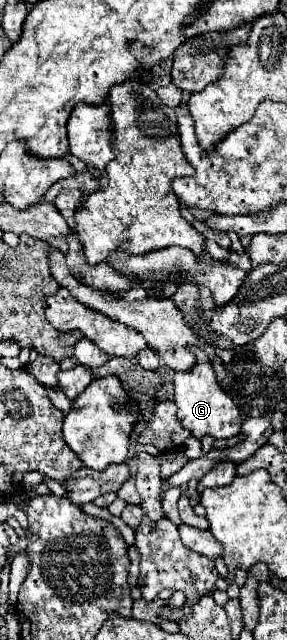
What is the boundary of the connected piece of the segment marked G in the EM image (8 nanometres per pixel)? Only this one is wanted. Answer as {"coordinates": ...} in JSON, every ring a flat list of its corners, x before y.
{"coordinates":[[189,348,197,356,197,364,191,372,175,372,175,404,177,404,177,418,181,424,191,430,191,434,201,440,203,436,213,436,215,440,229,440,241,434,241,412,237,404,221,392,221,386,215,380,215,370,201,348]]}

